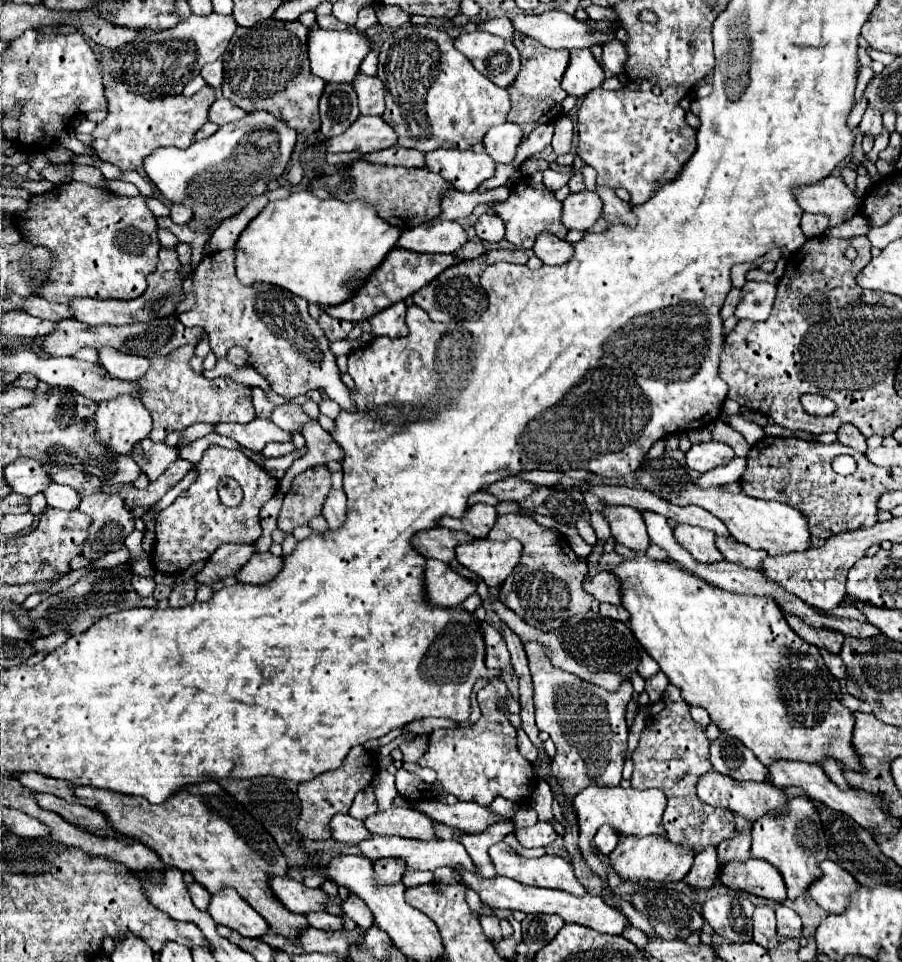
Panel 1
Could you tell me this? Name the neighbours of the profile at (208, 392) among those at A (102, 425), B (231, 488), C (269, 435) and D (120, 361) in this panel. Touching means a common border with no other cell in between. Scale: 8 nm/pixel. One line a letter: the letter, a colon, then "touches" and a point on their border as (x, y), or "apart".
A: touches (150, 414)
B: apart
C: touches (236, 422)
D: touches (146, 371)

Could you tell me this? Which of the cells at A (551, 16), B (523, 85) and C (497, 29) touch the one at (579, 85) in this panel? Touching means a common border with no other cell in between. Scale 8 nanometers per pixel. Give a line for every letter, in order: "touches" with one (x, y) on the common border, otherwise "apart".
A: touches (579, 48)
B: touches (563, 75)
C: apart

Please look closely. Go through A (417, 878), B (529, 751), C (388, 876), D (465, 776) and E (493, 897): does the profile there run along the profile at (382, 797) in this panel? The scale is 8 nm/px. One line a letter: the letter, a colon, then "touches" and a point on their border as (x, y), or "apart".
A: apart
B: apart
C: apart
D: touches (395, 786)
E: apart

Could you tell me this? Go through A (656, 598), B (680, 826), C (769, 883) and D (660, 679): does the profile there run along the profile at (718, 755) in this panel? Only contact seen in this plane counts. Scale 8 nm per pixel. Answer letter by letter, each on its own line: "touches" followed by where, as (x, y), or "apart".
A: touches (746, 747)
B: touches (709, 757)
C: apart
D: apart

